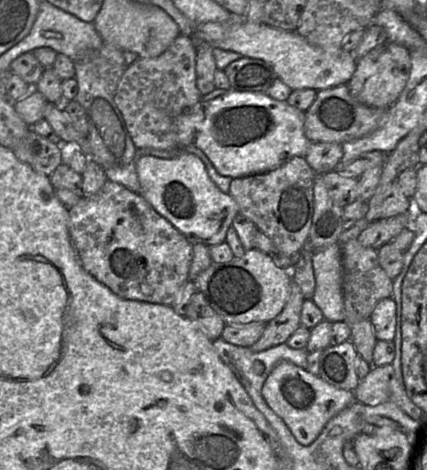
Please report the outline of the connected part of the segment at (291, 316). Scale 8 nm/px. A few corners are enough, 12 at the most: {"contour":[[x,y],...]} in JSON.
{"contour":[[292,280],[283,310],[249,348],[261,352],[286,343],[301,325],[305,298]]}

